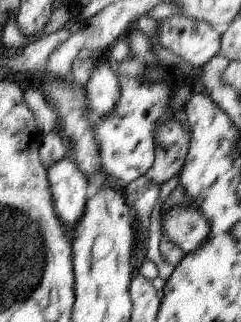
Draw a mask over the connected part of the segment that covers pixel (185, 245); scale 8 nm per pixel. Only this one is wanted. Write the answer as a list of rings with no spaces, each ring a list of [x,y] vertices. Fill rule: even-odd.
[[[181,204],[162,219],[167,237],[179,245],[185,254],[199,247],[209,235],[210,225],[207,218],[196,206]]]

